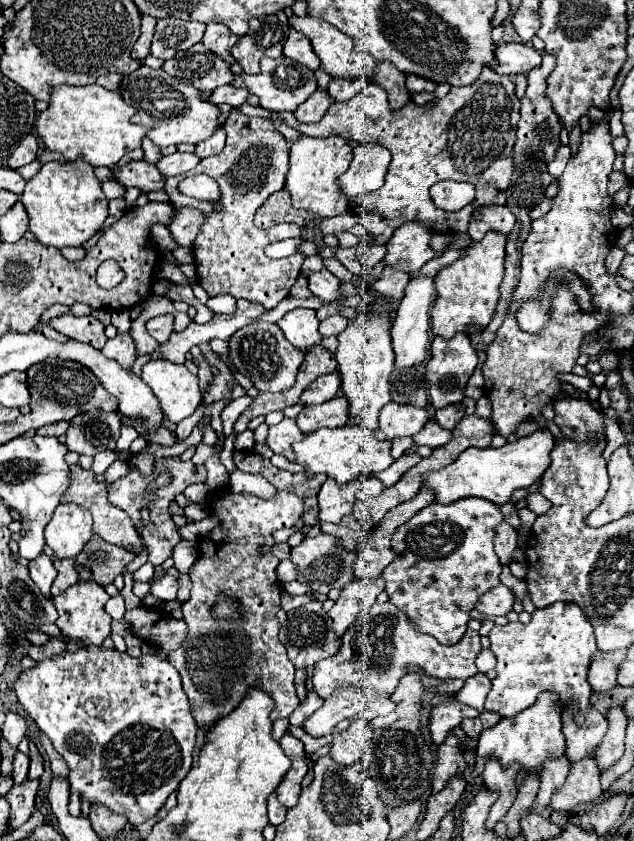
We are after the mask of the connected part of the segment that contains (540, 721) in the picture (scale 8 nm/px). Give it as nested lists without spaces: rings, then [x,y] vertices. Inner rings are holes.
[[[542,693],[536,703],[516,717],[500,719],[500,723],[492,729],[482,731],[478,739],[476,755],[486,759],[496,759],[502,767],[510,767],[512,763],[520,765],[520,773],[540,773],[548,759],[560,759],[564,755],[564,735],[562,735],[562,719],[556,709],[556,695]]]

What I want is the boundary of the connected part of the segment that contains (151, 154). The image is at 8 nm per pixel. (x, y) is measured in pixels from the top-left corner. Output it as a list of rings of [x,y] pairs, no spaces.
[[[148,137],[142,141],[142,149],[144,149],[144,161],[146,163],[156,163],[156,159],[162,159],[164,155],[172,155],[176,151],[176,147],[166,147],[166,149],[160,149],[156,147]]]

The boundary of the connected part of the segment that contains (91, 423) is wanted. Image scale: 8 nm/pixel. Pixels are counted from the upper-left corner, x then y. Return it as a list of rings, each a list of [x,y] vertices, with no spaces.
[[[86,411],[76,415],[66,431],[68,449],[92,457],[100,451],[112,451],[120,437],[120,419],[118,411]]]

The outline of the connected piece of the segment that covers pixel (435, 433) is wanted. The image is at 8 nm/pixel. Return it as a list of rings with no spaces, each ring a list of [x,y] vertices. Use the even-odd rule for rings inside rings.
[[[428,421],[424,425],[424,429],[420,433],[416,433],[412,439],[416,446],[428,446],[431,449],[435,449],[450,441],[450,433],[444,431],[438,423]]]

